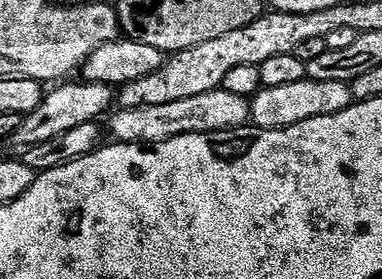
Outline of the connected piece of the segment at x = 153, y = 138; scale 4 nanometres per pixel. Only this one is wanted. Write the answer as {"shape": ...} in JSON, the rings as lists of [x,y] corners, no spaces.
{"shape":[[[216,88],[211,90],[207,94],[195,94],[195,98],[182,98],[180,102],[166,102],[164,106],[143,106],[142,108],[121,108],[120,110],[112,113],[113,121],[109,124],[109,132],[113,135],[112,139],[119,144],[158,144],[164,140],[170,140],[176,136],[182,136],[183,134],[203,134],[204,132],[233,132],[237,128],[244,128],[250,123],[251,117],[249,114],[250,101],[246,97],[239,94],[227,94],[227,90],[222,88]]]}

